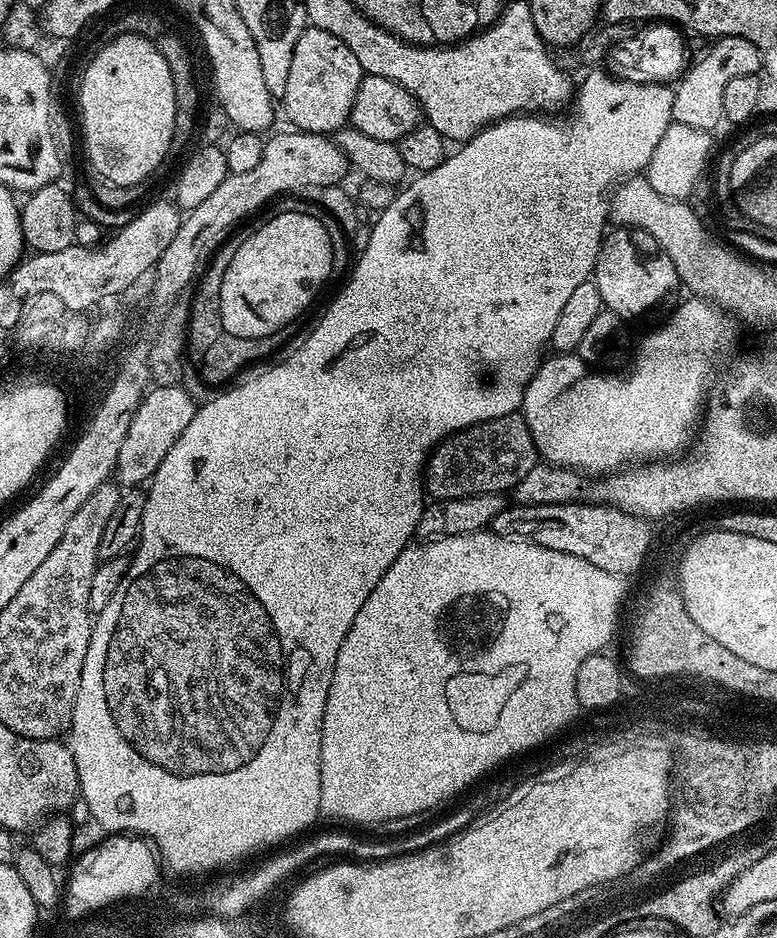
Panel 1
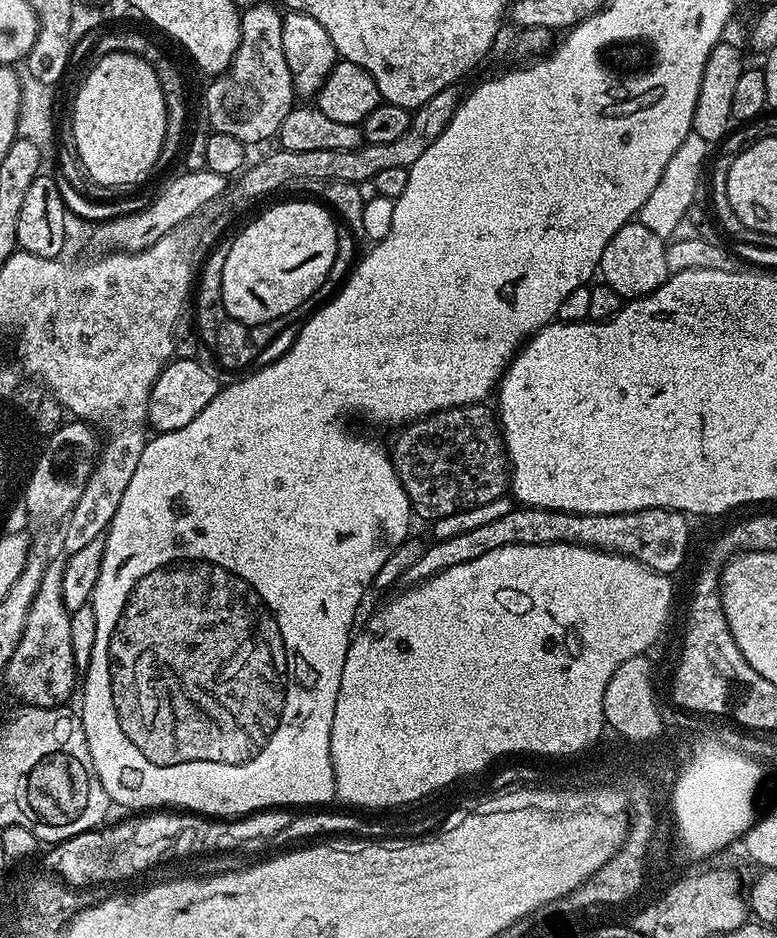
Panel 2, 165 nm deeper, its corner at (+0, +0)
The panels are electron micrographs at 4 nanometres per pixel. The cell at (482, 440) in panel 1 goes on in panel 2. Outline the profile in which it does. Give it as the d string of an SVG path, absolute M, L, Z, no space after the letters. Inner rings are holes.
M487 403L467 404L461 408L444 408L441 412L434 412L431 416L423 416L420 420L413 420L411 424L403 425L399 429L400 432L396 436L396 441L390 444L390 455L392 465L398 474L398 478L402 482L402 486L408 495L408 501L412 507L413 513L417 517L420 516L425 522L431 522L438 518L446 518L455 512L461 512L465 506L474 504L485 504L486 502L494 502L499 496L505 495L510 488L510 469L508 466L508 451L504 449L504 434L500 430L500 422L495 411L488 409Z

